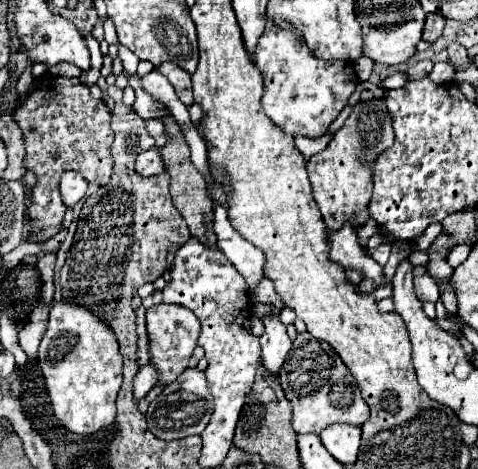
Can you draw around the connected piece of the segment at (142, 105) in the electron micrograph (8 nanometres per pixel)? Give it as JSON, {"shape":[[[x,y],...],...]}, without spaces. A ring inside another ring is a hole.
{"shape":[[[123,71],[123,73],[127,75],[129,85],[135,89],[135,103],[133,103],[133,111],[135,111],[143,121],[149,121],[149,119],[159,119],[159,121],[163,121],[163,117],[167,115],[165,105],[163,105],[157,97],[149,95],[149,93],[143,89],[141,79],[133,77],[133,75],[131,75],[131,73],[127,73],[127,71]]]}

